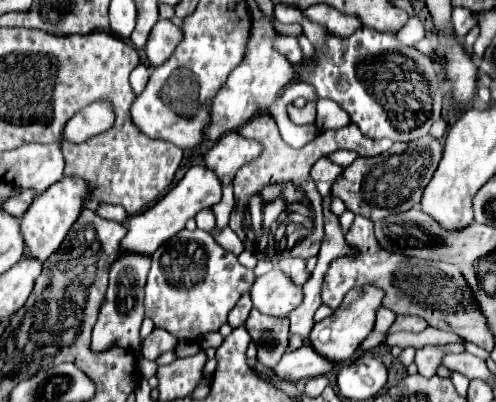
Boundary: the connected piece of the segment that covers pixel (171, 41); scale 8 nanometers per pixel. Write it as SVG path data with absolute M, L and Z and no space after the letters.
M160 18L156 22L156 26L152 28L150 32L150 38L148 38L148 44L146 44L146 56L150 60L152 66L158 66L162 64L164 60L170 58L170 54L174 52L174 48L178 46L178 42L182 40L180 36L180 28L174 26L170 20L164 20Z

